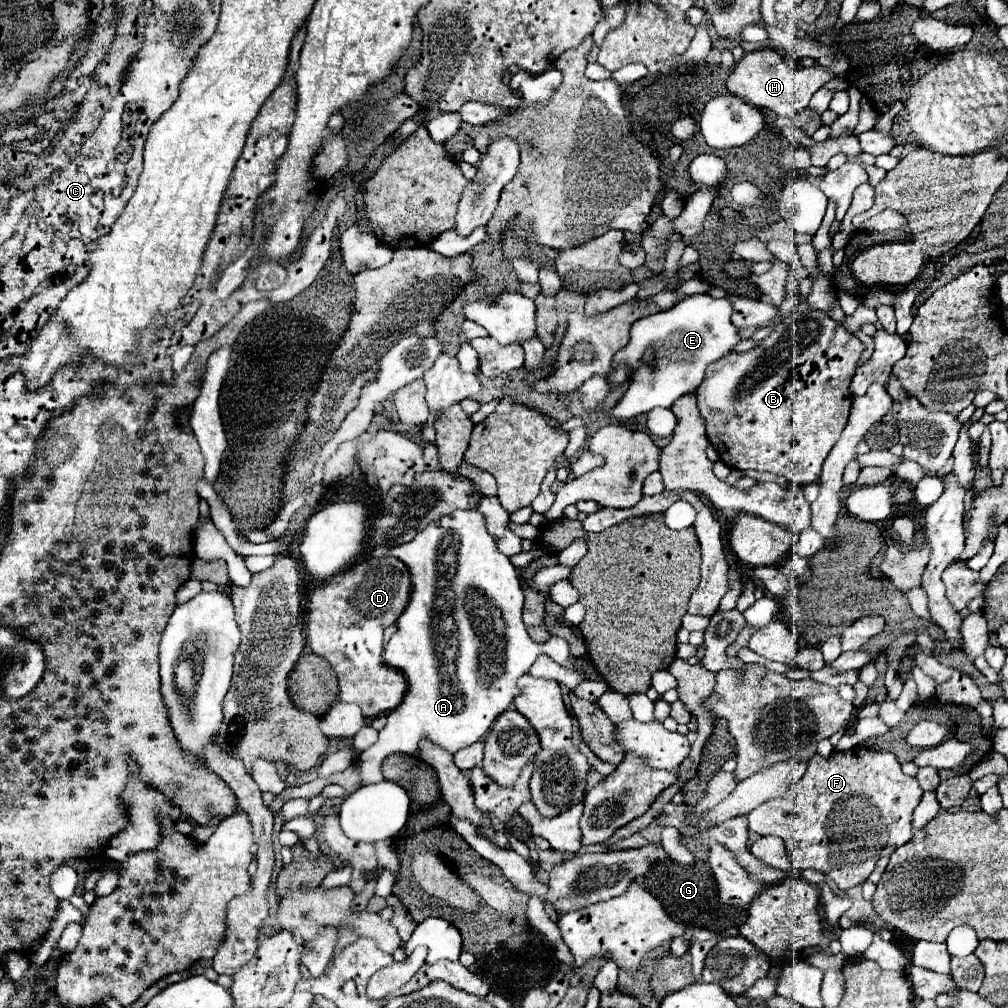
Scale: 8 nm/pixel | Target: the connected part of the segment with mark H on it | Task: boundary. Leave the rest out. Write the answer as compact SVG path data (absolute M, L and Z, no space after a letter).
M754 50L742 56L742 60L736 64L736 68L730 72L726 80L726 88L730 94L738 96L746 104L752 104L756 108L768 108L780 118L792 118L800 114L816 90L820 90L834 74L830 74L820 64L812 68L792 68L784 60L780 60L776 50Z

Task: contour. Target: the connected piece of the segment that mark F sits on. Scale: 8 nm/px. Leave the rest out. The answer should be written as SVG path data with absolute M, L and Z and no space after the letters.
M866 748L834 750L828 758L814 754L798 784L792 784L782 796L754 808L748 814L748 828L760 836L780 836L788 848L790 862L804 864L802 870L832 870L828 872L828 878L832 878L840 890L850 890L870 876L882 854L892 854L912 838L912 814L920 804L922 794L924 790L918 780L900 770L892 752Z

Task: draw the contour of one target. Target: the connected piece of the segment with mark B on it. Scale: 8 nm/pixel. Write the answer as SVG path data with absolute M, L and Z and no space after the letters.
M800 278L800 296L802 296L802 304L798 306L798 310L784 318L772 332L768 338L760 340L760 344L756 344L752 350L742 352L742 354L728 354L722 356L720 360L716 360L714 364L710 364L706 368L706 378L704 382L698 386L696 396L698 396L698 408L700 408L700 416L704 418L704 426L706 426L706 434L710 444L718 450L720 460L734 468L734 470L758 470L758 472L772 472L772 474L782 474L786 476L790 482L794 484L810 484L816 482L820 478L820 470L822 464L828 456L828 452L832 450L832 446L838 442L846 422L848 422L848 414L850 414L850 404L852 404L852 396L850 396L850 374L856 368L856 362L860 358L860 354L866 350L866 346L848 330L844 330L844 326L840 326L838 322L834 322L832 318L828 318L824 312L816 312L806 304L806 296L810 294L810 280L808 278Z

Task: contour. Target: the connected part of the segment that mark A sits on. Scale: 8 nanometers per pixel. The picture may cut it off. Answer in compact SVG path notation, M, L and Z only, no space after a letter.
M456 510L456 512L448 514L448 516L442 516L440 526L426 526L426 528L424 528L422 532L418 532L410 542L400 544L400 546L392 546L392 548L388 550L388 556L394 556L394 558L402 560L402 562L406 564L406 568L410 570L410 574L412 574L412 576L410 576L410 578L412 578L410 602L408 602L406 610L402 612L402 616L400 616L398 622L396 622L398 632L392 636L392 640L386 644L386 650L384 650L384 662L386 662L388 666L398 668L400 672L404 672L404 676L406 676L406 680L408 680L408 692L406 692L402 704L390 712L388 724L380 730L378 742L372 744L368 750L364 750L362 756L360 756L360 764L362 764L362 782L364 782L364 784L368 784L368 782L378 782L378 768L380 768L380 764L382 764L382 760L384 760L386 756L396 754L396 752L416 756L416 754L418 754L418 742L420 742L422 738L428 738L430 742L434 742L434 744L446 748L446 750L452 752L452 754L458 752L458 750L464 748L464 746L470 746L470 744L478 742L478 740L490 730L490 726L494 724L494 720L496 720L502 712L508 710L508 706L512 704L512 700L516 698L516 694L520 694L520 688L516 686L516 682L518 682L520 676L524 676L524 674L530 670L530 666L534 664L534 660L536 660L540 654L546 654L546 656L550 656L552 660L556 660L558 664L562 664L562 666L566 666L566 668L570 668L570 670L576 670L576 668L572 666L572 662L570 662L572 656L570 656L570 650L568 650L566 640L562 640L562 638L550 638L550 644L538 644L538 642L534 642L534 640L528 636L526 626L524 626L524 622L522 622L524 594L522 594L522 590L520 590L518 574L516 574L516 570L514 570L510 558L504 556L504 554L500 554L500 552L496 552L496 542L494 542L492 536L488 534L488 530L486 530L486 520L484 520L484 516L482 516L480 512L476 512L476 510Z

